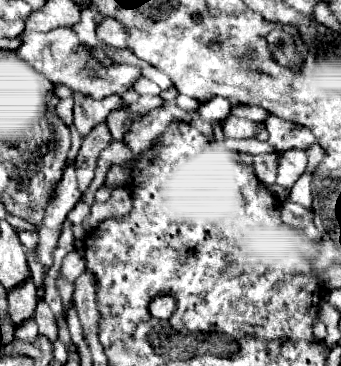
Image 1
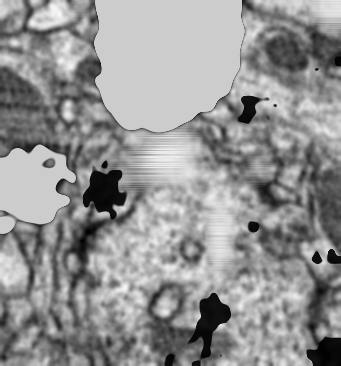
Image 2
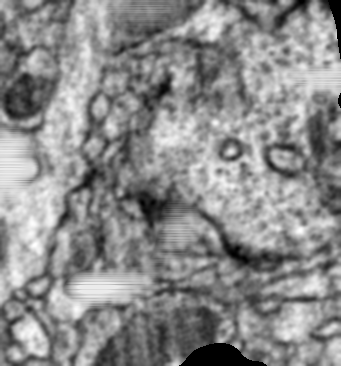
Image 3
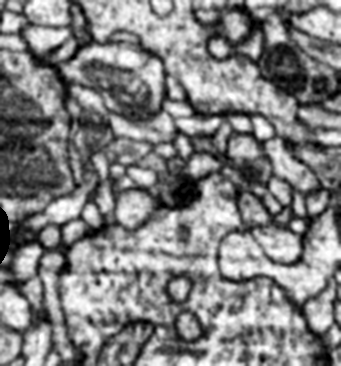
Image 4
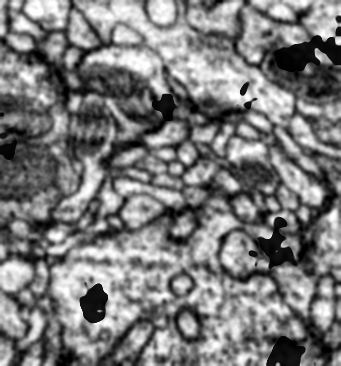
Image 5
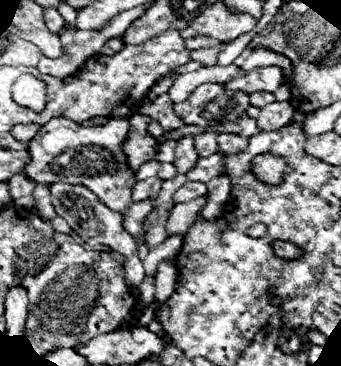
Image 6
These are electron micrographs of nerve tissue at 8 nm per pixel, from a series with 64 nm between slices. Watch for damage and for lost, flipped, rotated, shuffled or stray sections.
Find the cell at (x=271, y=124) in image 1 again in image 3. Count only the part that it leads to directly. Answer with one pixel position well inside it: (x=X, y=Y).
(x=117, y=74)

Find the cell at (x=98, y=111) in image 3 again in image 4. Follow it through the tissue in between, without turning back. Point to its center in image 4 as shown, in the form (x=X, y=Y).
(x=263, y=131)

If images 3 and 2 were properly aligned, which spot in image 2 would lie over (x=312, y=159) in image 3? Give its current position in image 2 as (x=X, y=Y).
(x=164, y=326)

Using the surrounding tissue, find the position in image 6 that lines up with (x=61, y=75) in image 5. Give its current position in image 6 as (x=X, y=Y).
(x=18, y=206)

